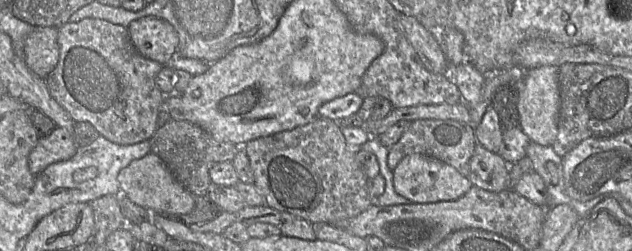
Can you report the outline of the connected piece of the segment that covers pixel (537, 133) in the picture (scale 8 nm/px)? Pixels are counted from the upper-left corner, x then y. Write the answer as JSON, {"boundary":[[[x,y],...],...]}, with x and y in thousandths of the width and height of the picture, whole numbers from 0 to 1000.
{"boundary":[[[873,259],[835,275],[828,319],[818,339],[821,506],[839,562],[872,582],[883,534],[886,375],[883,267]]]}

